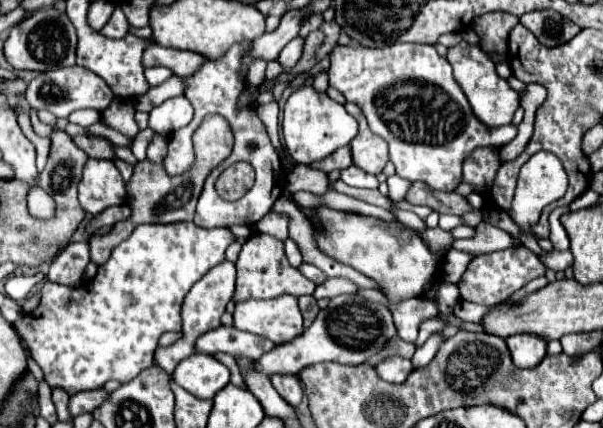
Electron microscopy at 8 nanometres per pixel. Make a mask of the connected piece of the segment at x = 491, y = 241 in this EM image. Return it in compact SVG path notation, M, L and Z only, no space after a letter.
M480 222L476 226L476 236L470 240L456 240L454 246L458 250L468 250L468 252L476 252L476 256L484 254L484 252L492 252L492 250L500 250L500 248L510 248L514 246L512 236L506 234L504 230L488 224L488 222Z

